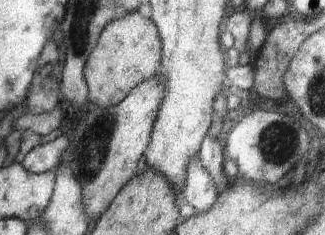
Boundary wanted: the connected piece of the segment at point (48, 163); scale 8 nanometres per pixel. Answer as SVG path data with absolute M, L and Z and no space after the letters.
M59 136L54 141L34 147L25 155L21 165L34 174L54 171L65 159L65 153L69 147L69 139Z

